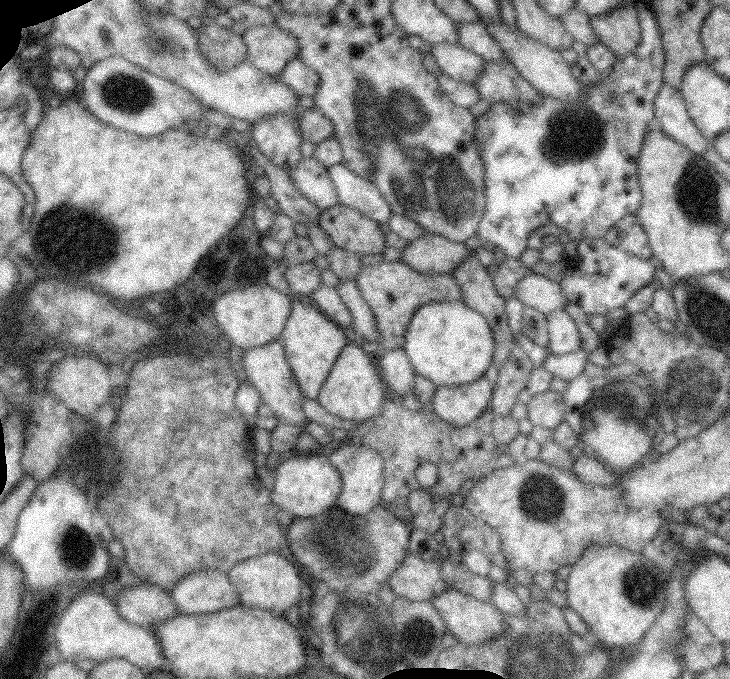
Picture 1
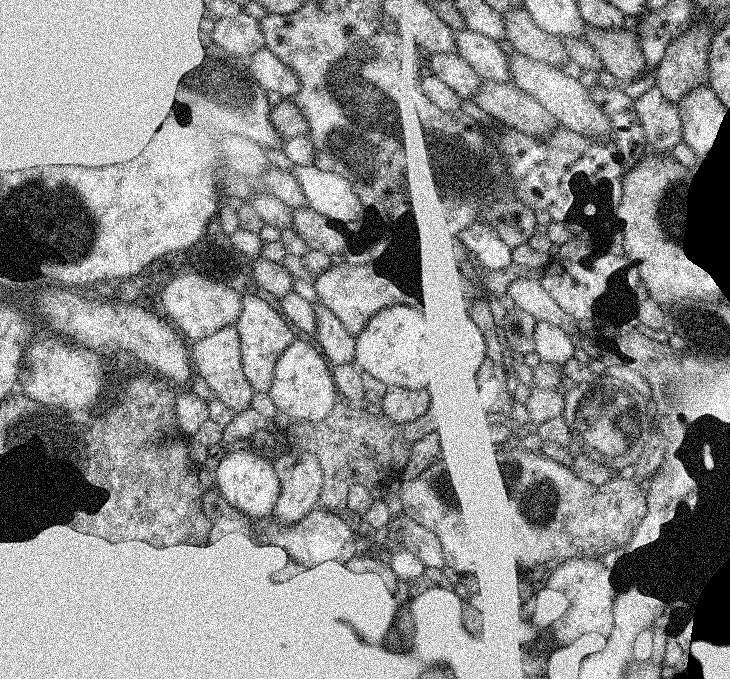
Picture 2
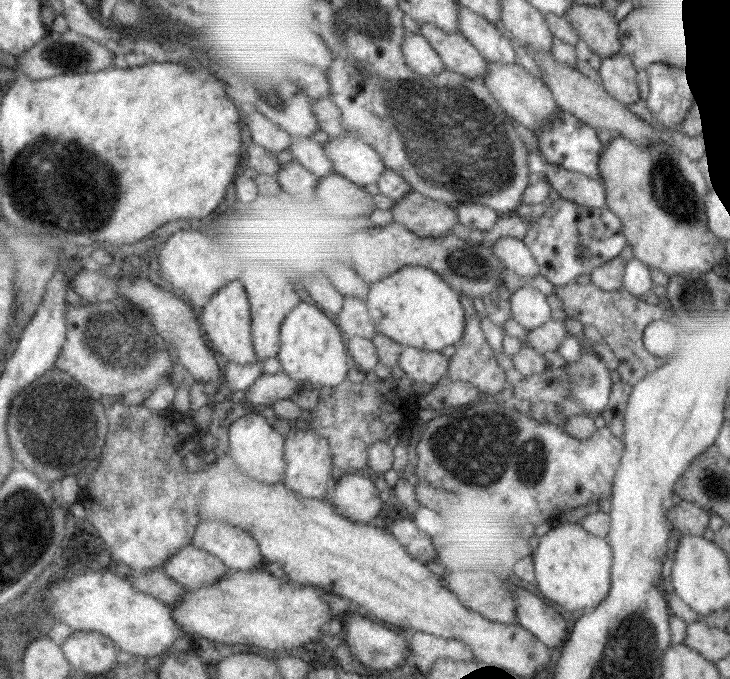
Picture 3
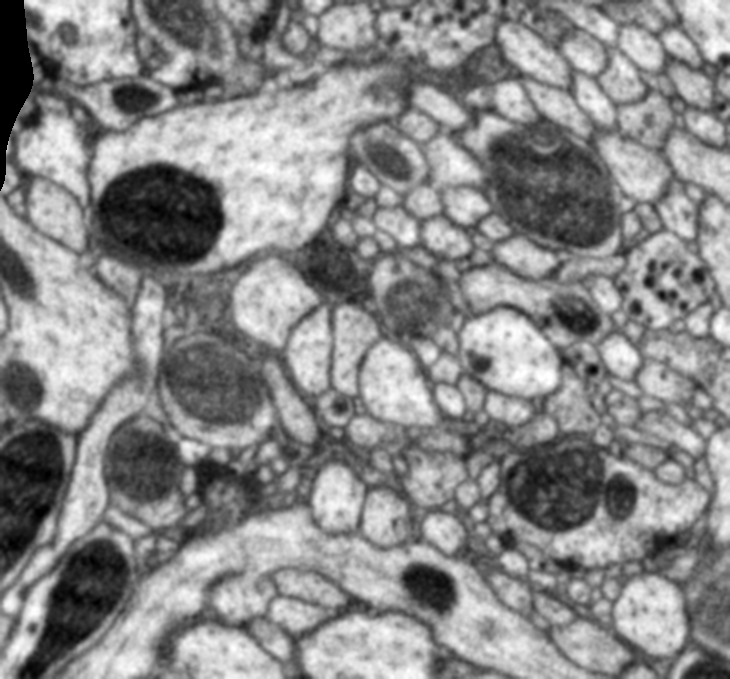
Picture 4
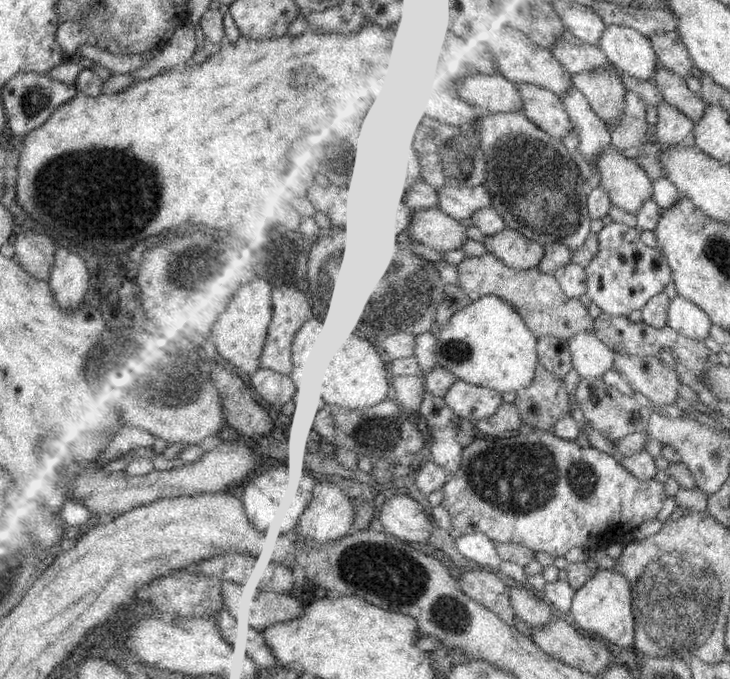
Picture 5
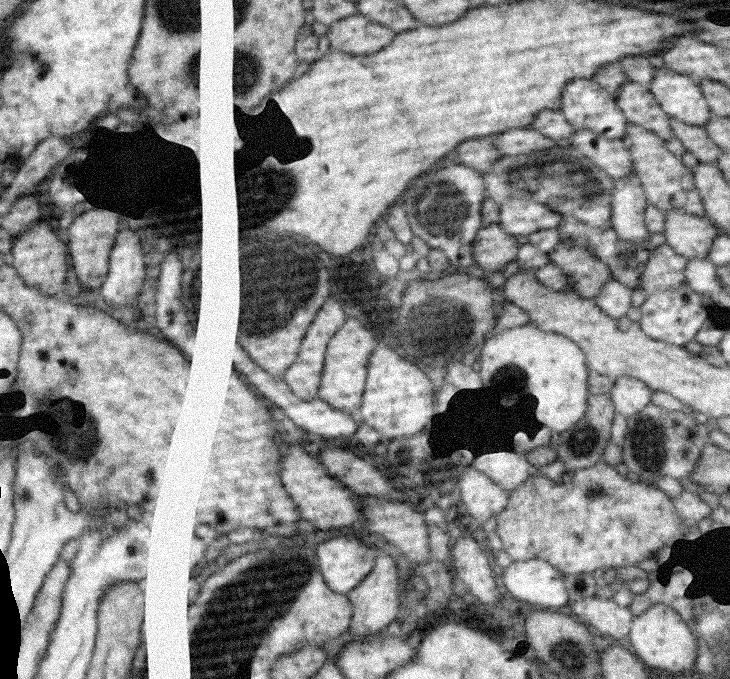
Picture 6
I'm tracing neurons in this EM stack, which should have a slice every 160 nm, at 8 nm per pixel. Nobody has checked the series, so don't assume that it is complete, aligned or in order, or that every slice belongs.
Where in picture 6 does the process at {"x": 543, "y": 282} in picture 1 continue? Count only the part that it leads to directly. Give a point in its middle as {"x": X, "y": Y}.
{"x": 614, "y": 301}

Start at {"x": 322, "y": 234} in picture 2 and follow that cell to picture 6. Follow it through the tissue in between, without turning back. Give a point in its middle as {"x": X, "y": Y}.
{"x": 493, "y": 248}

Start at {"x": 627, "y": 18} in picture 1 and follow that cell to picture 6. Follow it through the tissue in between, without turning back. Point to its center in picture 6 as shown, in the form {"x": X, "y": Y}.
{"x": 729, "y": 137}

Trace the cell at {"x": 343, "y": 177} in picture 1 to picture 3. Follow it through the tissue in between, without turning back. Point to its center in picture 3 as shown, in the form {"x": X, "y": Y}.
{"x": 354, "y": 160}

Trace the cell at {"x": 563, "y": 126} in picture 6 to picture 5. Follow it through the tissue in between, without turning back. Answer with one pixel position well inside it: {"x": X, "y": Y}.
{"x": 493, "y": 92}

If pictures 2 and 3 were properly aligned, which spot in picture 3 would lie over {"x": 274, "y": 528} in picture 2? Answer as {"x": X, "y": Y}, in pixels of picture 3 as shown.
{"x": 298, "y": 492}

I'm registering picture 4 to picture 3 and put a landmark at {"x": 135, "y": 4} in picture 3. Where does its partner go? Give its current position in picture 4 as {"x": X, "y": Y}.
{"x": 221, "y": 44}

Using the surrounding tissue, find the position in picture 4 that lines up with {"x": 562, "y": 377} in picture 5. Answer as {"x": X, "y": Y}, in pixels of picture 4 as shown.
{"x": 599, "y": 389}

